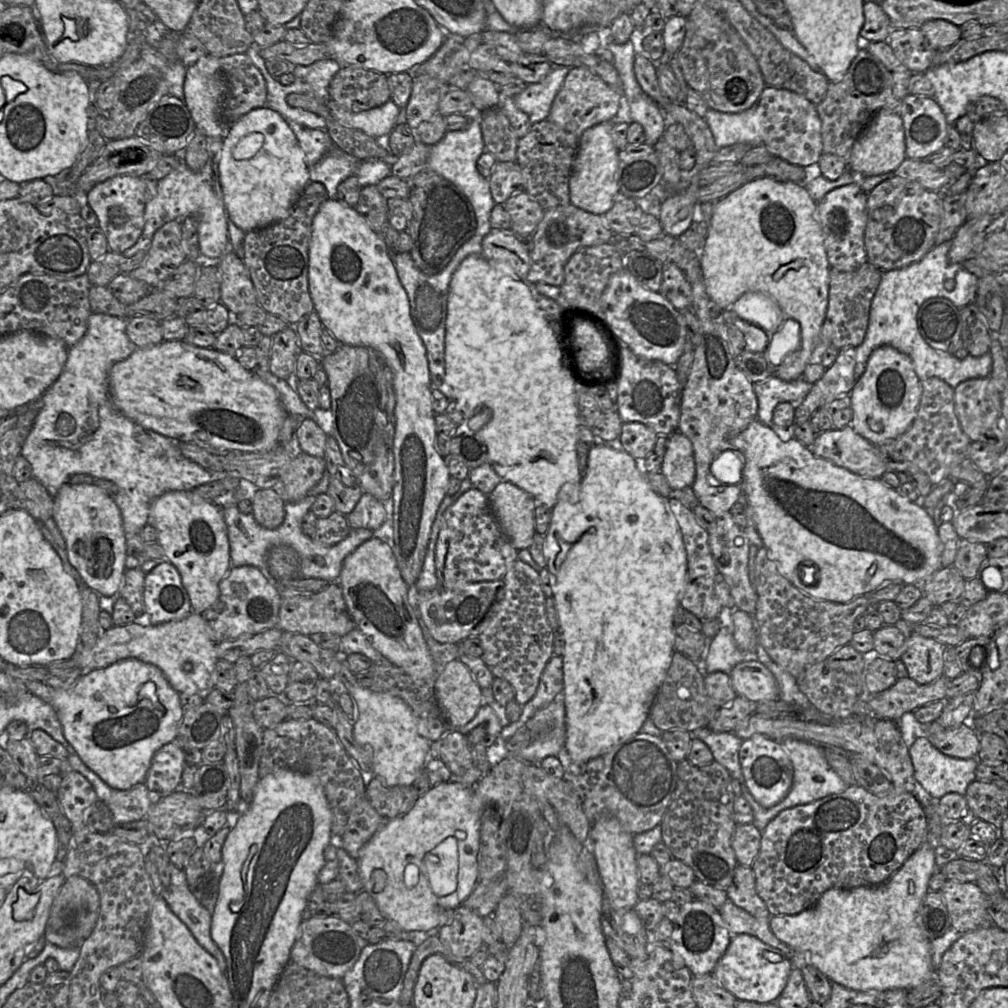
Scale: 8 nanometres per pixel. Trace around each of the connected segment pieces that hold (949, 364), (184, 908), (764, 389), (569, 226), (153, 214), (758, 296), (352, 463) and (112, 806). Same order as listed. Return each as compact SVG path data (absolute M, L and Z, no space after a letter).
M951 240L934 246L921 260L906 267L882 271L882 276L876 293L872 299L869 324L863 342L856 347L856 366L854 370L855 383L865 371L871 353L880 346L891 346L904 353L912 360L914 370L920 379L940 378L952 388L961 382L990 376L992 371L992 356L990 352L974 357L968 355L959 359L953 354L939 351L931 347L922 337L917 322L921 305L933 298L946 298L958 309L975 302L979 287L979 278L965 268L955 275L955 288L947 291L944 287L945 273L950 265L948 253Z
M169 864L171 883L162 892L162 897L172 912L187 926L199 944L218 962L226 973L227 963L223 952L211 937L212 913L196 899L190 890L184 870Z
M773 375L754 384L758 401L757 418L763 424L773 425L773 411L781 402L800 403L809 393L813 384L799 378L794 381L784 381Z
M572 204L544 210L543 217L533 232L533 248L529 252L530 269L525 280L531 284L542 282L561 286L568 259L582 247L609 242L612 234L604 215L589 213Z
M146 178L146 188L147 202L144 212L143 231L137 242L122 253L126 258L132 257L141 250L148 251L154 233L166 223L165 210L157 194L157 181Z
M747 292L727 309L732 310L742 320L758 326L765 334L775 332L784 320L776 302L761 292Z
M340 344L334 352L325 353L320 361L327 374L327 386L331 393L331 435L336 439L345 464L354 472L363 491L385 502L391 498L394 485L396 403L393 373L379 351L365 346Z
M77 754L70 755L67 761L69 769L79 772L92 784L98 799L110 809L115 825L146 817L152 803L145 783L138 783L128 790L114 789L88 768Z

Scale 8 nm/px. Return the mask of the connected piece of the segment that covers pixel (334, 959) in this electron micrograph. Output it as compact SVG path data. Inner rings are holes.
M337 916L303 920L290 953L290 961L322 976L341 979L357 961L367 941L361 940L350 924Z

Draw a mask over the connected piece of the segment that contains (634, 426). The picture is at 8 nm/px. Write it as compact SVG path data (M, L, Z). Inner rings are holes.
M640 422L622 424L619 440L626 452L635 459L645 459L654 453L658 434Z

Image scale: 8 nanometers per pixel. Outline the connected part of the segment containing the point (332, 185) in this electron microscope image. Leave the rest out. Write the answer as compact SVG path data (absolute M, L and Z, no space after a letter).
M333 147L319 162L309 168L310 182L323 184L328 198L337 199L337 187L355 173L362 161L365 160L358 160L340 148Z

